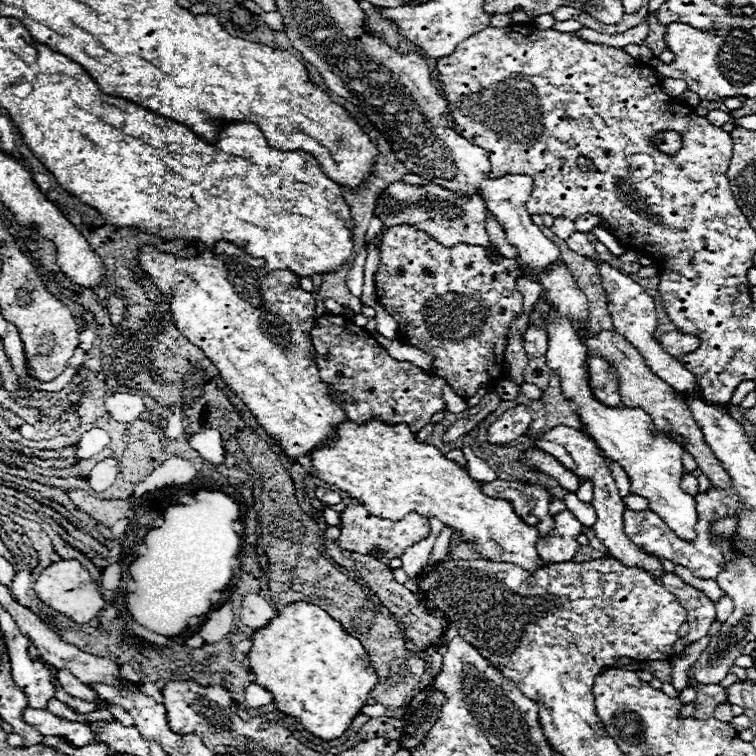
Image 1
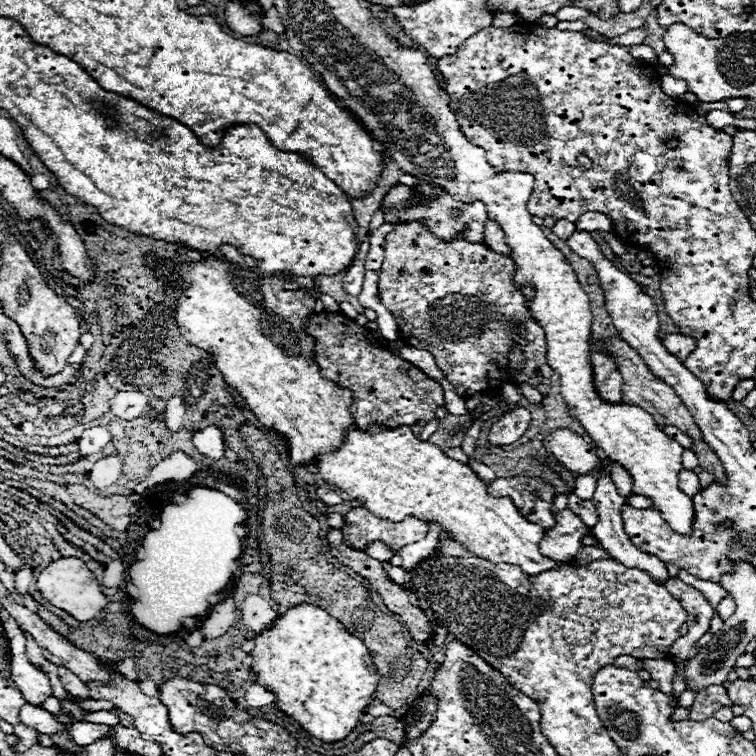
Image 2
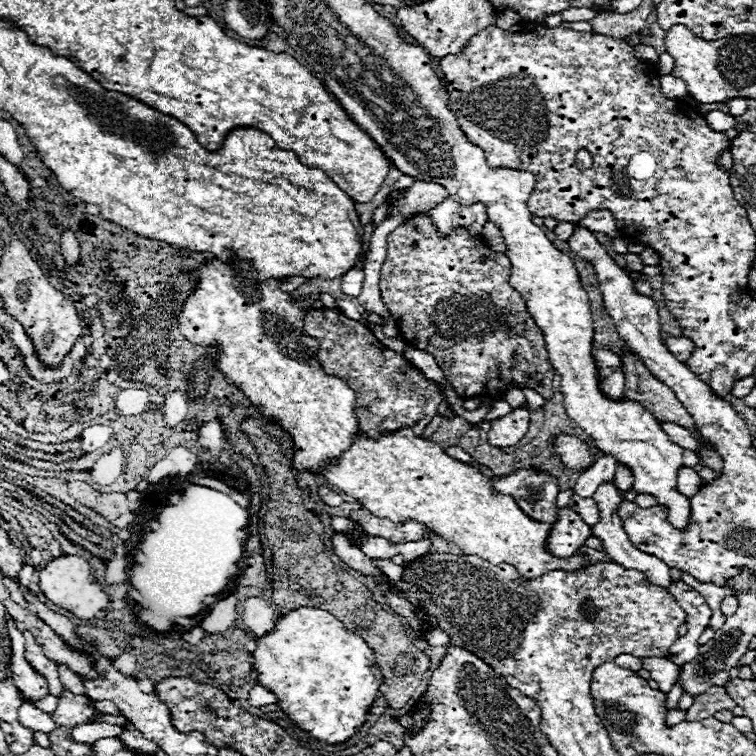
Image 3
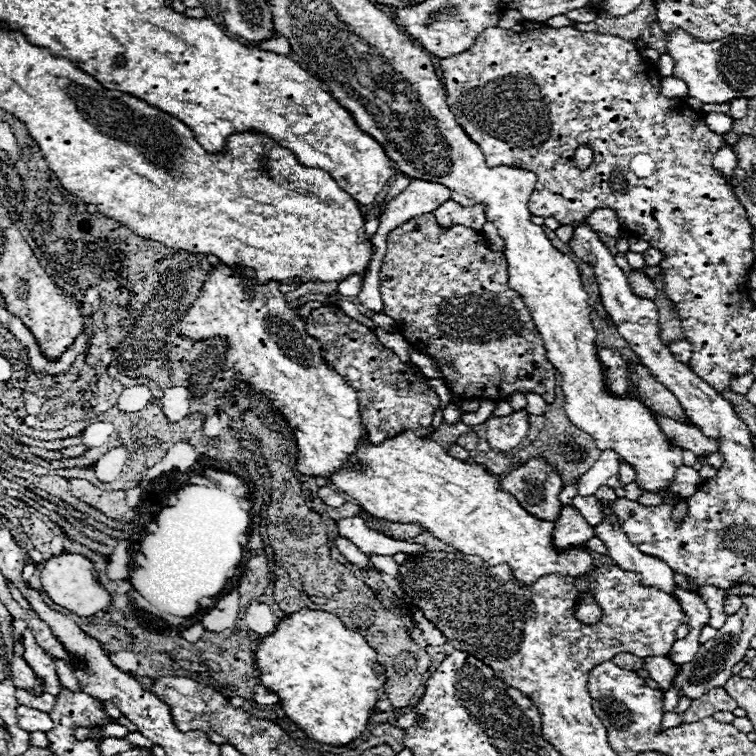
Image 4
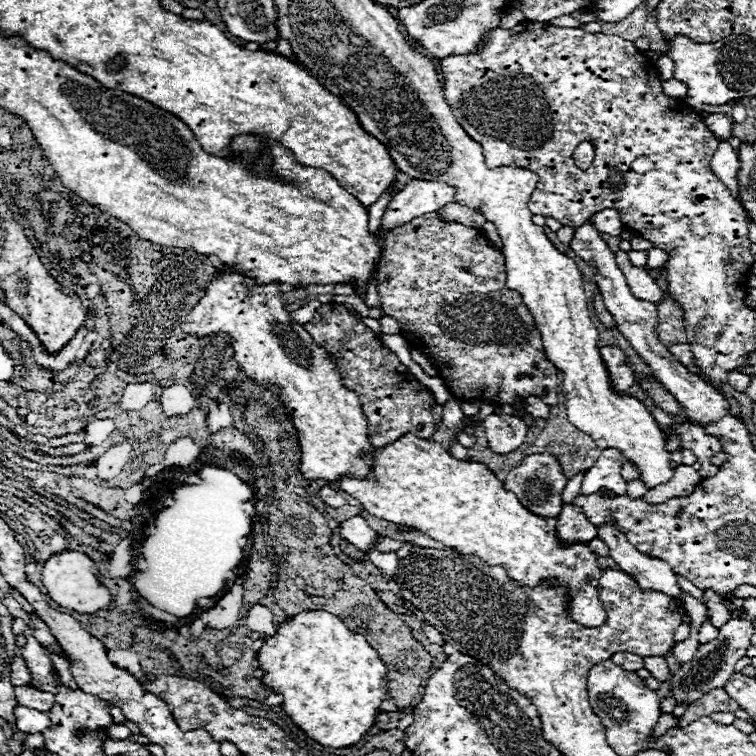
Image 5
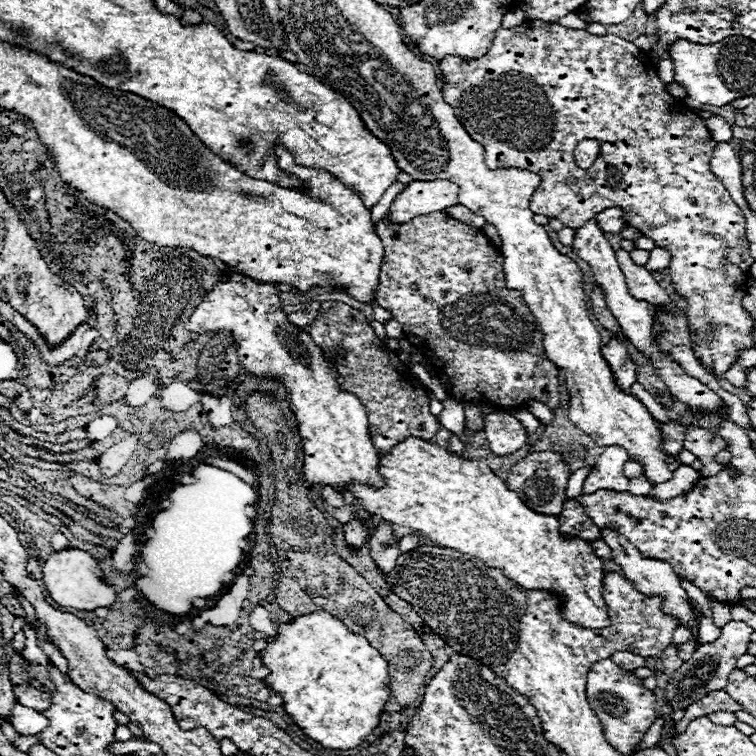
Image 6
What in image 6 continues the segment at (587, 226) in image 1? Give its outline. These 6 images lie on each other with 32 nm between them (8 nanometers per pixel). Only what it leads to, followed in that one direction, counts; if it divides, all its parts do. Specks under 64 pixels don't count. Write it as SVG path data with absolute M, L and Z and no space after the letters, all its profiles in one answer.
M606 208L604 212L598 212L596 222L600 224L602 232L610 232L610 234L618 234L624 228L622 210L618 210L618 208Z

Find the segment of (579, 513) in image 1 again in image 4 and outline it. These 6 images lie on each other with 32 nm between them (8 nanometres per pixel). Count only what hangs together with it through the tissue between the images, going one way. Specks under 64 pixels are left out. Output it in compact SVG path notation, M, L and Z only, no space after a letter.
M574 496L570 504L572 504L572 508L576 508L588 520L588 524L596 526L596 524L602 522L602 508L600 508L600 502L594 496L586 496L586 498Z

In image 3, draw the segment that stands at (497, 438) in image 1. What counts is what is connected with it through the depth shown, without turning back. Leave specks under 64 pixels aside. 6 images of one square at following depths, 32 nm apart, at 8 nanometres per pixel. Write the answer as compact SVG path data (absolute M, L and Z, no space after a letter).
M514 408L510 414L492 420L488 442L496 448L514 446L526 436L528 424L530 424L530 412L526 408Z

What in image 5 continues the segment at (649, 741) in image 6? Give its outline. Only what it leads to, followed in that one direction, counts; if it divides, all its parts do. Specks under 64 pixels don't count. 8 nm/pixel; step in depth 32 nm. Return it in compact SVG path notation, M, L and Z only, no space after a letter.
M672 713L662 714L658 721L658 726L656 726L656 730L654 730L654 734L656 734L656 736L660 736L660 734L664 734L668 729L676 727L678 722L679 719Z

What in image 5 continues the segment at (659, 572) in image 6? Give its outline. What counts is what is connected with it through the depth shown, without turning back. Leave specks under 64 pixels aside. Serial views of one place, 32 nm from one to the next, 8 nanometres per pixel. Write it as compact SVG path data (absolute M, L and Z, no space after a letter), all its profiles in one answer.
M614 524L598 526L598 538L608 546L610 558L624 572L636 576L640 588L644 588L644 590L652 588L652 590L672 596L674 602L678 604L680 612L686 614L680 604L680 586L676 582L676 574L664 560L644 556L642 552L638 552Z

